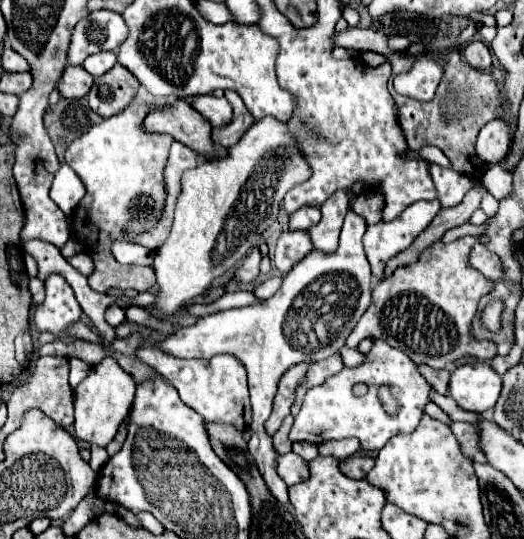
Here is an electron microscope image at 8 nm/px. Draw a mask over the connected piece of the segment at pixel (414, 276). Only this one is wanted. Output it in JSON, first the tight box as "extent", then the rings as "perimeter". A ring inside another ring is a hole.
{"extent":[345,237,497,369],"perimeter":[[[461,237],[449,245],[445,245],[445,243],[431,245],[431,249],[425,249],[421,253],[421,257],[415,265],[399,267],[399,269],[395,269],[395,273],[391,277],[387,277],[387,281],[379,281],[379,285],[373,289],[373,299],[371,299],[369,309],[359,319],[359,323],[347,337],[345,345],[355,349],[367,337],[383,339],[391,347],[397,347],[399,351],[407,353],[411,357],[411,361],[425,363],[435,369],[443,369],[449,363],[453,363],[465,355],[473,355],[479,361],[495,357],[495,349],[497,349],[495,343],[473,341],[469,335],[471,319],[477,313],[477,303],[485,293],[491,291],[491,281],[467,263],[469,251],[475,241],[477,241],[477,237]]]}

